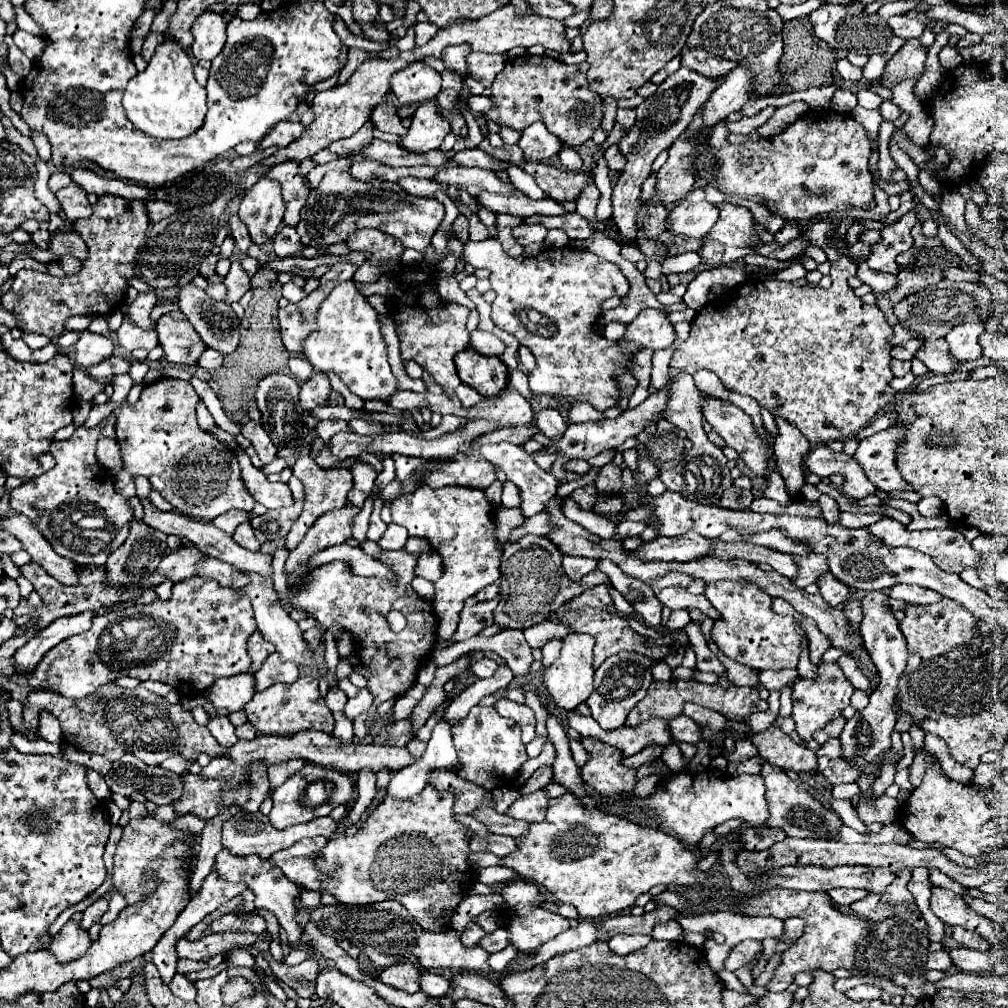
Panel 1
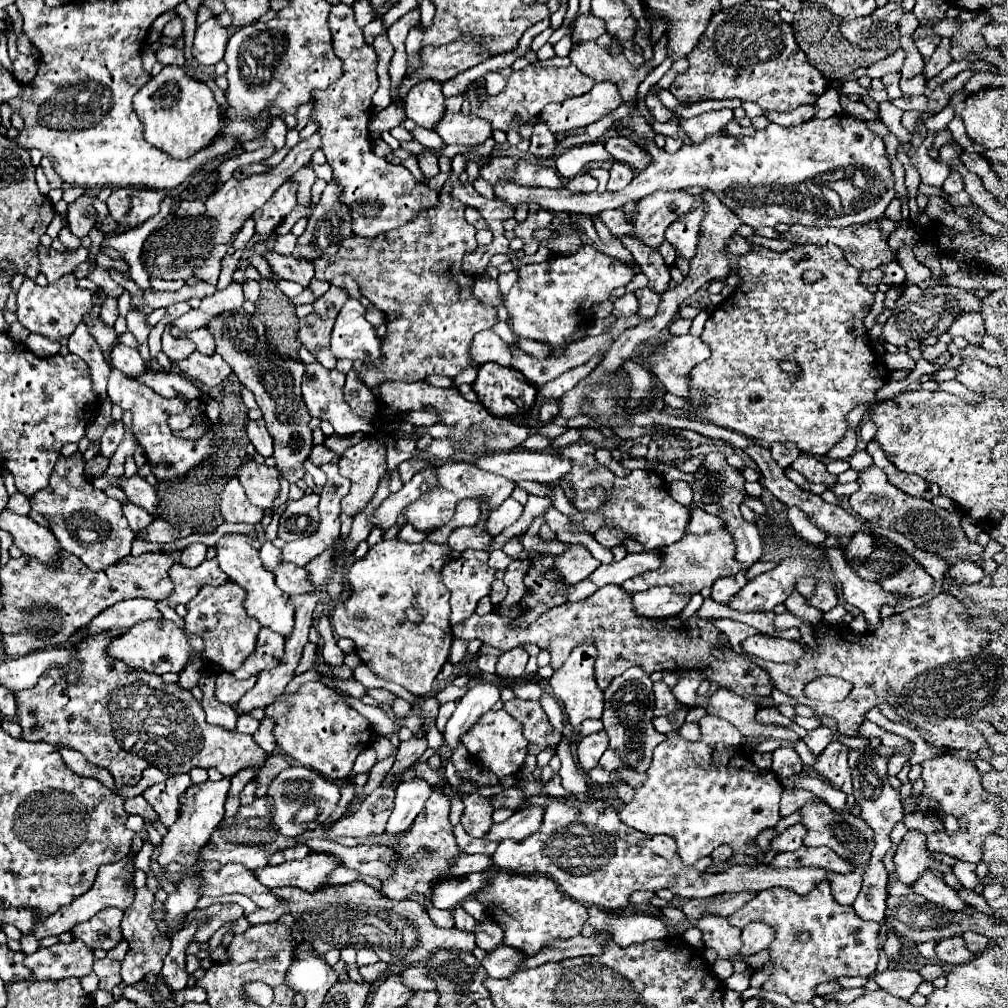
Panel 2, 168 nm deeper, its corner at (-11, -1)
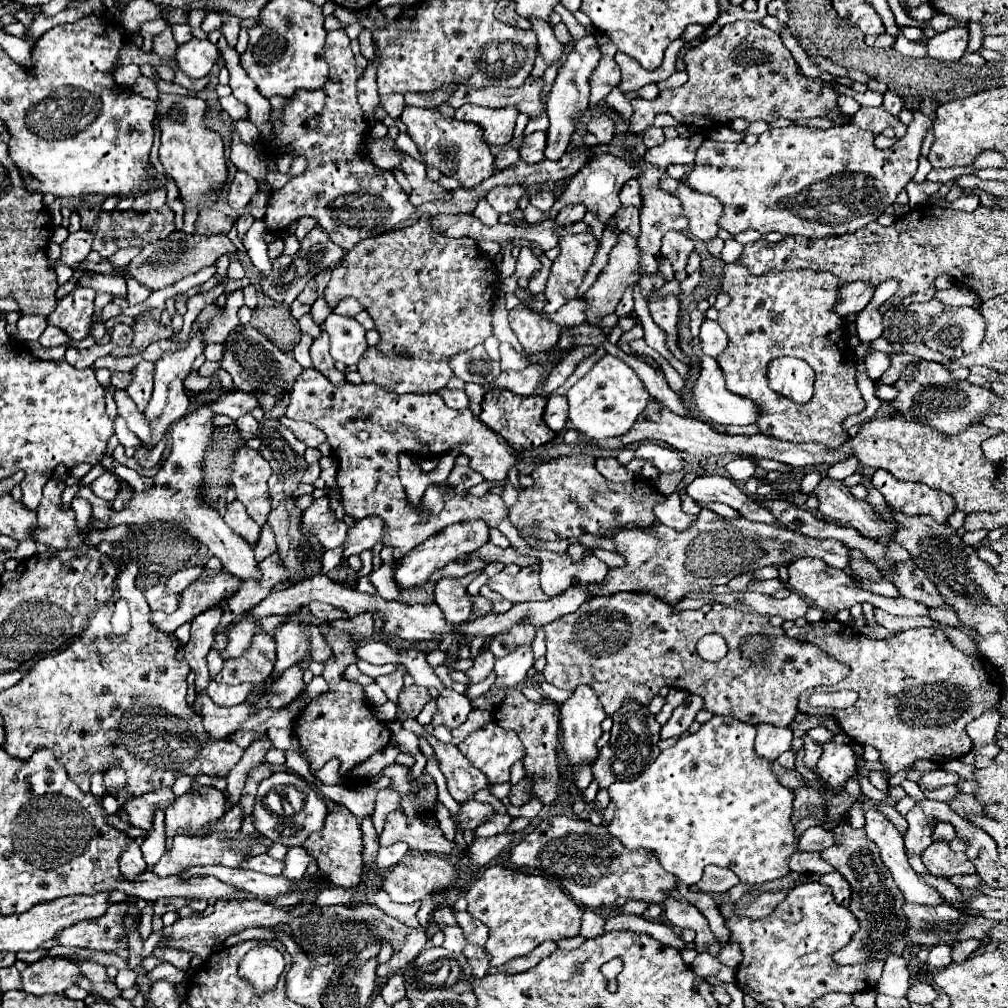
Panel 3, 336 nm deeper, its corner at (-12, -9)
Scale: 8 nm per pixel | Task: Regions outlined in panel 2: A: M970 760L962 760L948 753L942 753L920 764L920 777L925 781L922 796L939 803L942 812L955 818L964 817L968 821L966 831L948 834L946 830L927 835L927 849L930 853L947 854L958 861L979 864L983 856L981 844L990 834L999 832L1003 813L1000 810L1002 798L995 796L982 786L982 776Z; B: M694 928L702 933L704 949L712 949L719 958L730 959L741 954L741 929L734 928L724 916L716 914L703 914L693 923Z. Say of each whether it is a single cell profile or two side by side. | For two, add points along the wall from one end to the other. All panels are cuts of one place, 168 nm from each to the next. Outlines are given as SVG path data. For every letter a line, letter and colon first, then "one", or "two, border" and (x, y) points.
A: one
B: one

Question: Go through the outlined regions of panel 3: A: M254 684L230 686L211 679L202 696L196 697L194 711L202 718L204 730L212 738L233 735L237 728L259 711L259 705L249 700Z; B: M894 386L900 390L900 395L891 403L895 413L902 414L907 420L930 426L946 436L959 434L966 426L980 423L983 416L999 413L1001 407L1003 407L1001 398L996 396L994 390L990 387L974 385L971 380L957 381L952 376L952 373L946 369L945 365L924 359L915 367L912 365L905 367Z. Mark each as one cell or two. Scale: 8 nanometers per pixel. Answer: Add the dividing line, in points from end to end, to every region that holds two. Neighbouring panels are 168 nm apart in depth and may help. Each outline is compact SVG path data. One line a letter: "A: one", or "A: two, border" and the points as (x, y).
A: two, border (205, 692), (216, 704), (223, 706), (231, 706), (246, 699), (248, 700)
B: one

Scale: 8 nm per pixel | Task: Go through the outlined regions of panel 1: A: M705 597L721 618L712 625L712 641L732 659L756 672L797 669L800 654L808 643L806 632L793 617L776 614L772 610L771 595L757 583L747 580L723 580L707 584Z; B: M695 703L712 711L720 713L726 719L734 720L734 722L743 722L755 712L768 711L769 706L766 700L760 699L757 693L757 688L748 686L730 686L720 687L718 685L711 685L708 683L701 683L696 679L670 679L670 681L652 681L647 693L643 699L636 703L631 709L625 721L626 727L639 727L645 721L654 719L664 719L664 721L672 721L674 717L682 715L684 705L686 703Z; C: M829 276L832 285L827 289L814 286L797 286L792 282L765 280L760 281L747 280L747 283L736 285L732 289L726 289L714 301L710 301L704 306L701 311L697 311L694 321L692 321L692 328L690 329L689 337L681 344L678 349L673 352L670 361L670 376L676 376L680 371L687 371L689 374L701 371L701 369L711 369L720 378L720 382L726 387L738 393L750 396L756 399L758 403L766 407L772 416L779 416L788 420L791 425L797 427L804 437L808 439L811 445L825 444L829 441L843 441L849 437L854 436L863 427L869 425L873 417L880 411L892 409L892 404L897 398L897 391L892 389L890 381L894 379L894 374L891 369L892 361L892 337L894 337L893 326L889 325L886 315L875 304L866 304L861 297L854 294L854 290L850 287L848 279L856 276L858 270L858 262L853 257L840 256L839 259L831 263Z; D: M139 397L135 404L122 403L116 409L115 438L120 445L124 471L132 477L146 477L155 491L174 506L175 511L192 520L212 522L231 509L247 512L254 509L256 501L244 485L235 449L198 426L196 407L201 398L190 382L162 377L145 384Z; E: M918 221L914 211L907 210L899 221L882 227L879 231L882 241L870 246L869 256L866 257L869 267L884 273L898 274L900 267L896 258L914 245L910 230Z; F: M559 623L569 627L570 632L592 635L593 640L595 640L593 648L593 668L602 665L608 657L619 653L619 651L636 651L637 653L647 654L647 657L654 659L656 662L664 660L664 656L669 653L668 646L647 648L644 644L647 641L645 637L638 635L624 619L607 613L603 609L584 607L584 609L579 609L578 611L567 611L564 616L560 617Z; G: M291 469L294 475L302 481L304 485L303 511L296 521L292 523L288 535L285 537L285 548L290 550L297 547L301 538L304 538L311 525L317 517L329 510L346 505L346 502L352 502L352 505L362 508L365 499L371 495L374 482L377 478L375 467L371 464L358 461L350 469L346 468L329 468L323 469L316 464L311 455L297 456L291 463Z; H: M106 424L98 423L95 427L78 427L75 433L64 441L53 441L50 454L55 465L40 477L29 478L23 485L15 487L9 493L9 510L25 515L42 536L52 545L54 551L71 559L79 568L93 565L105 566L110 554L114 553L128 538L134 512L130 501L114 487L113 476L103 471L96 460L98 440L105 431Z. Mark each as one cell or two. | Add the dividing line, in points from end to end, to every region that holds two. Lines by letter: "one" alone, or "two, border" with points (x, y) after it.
A: one
B: one
C: one
D: one
E: one
F: one
G: two, border (350, 469), (353, 486), (346, 494), (347, 501)
H: one

